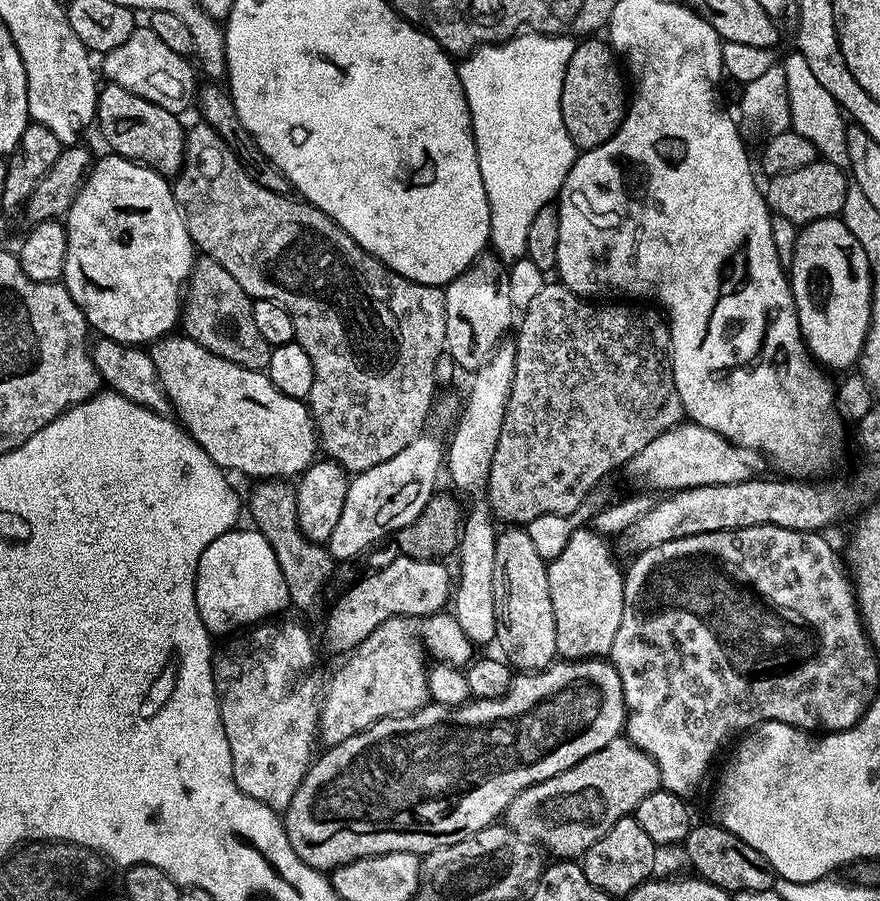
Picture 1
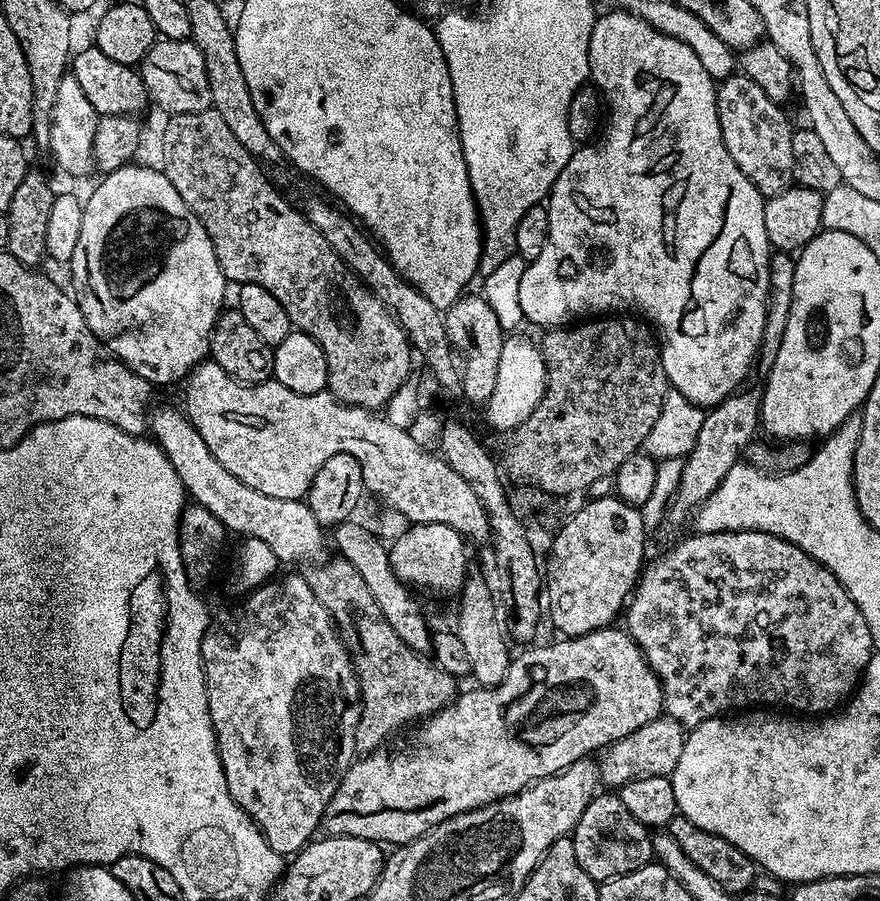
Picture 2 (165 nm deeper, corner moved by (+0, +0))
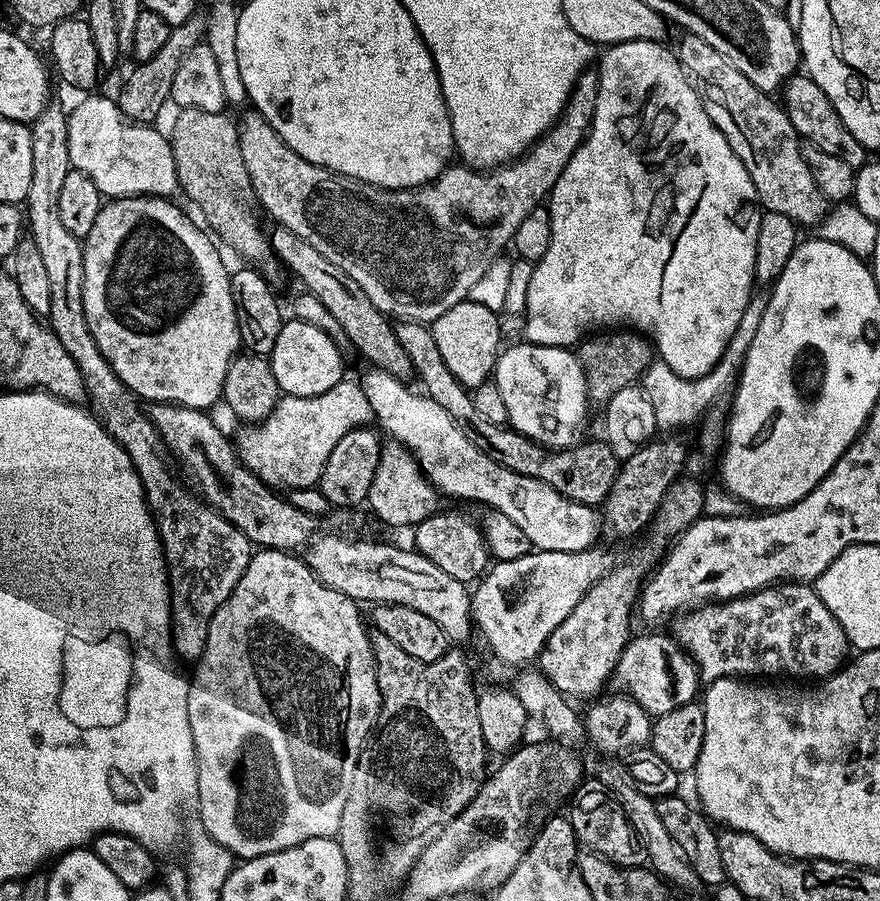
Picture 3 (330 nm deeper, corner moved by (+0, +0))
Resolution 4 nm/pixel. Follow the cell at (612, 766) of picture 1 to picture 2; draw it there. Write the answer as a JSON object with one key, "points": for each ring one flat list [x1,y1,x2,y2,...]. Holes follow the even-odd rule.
{"points":[[662,714,654,722,646,722,646,726,638,726,634,734,626,734,626,738,608,745,603,753,604,761,601,759,598,764,601,781,612,787,609,789,619,790,634,778,671,777,674,766,678,766,678,758,682,758,685,735,684,725,667,714]]}

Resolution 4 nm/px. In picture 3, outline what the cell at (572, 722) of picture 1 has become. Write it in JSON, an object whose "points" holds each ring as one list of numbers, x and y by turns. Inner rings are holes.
{"points":[[656,630,649,636,633,635,625,646,619,662,616,663,614,680,621,684,623,691,655,718,697,699,702,681,696,664,688,653,672,639,671,635,659,636]]}

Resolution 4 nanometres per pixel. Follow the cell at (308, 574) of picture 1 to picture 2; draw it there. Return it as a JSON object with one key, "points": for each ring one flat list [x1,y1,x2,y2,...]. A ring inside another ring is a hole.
{"points":[[335,559,313,563,309,567,312,569,306,572,306,579,310,590,314,590,314,598,322,602,340,633,340,639,348,647,348,657,352,659,360,683,356,750,363,754,373,752,401,730,427,720,452,703,458,695,458,680,437,668,425,655,410,650,410,646,394,634,394,626,382,618,382,610,378,610,378,602,374,602,370,586,366,586,362,574,358,574,350,562]]}

